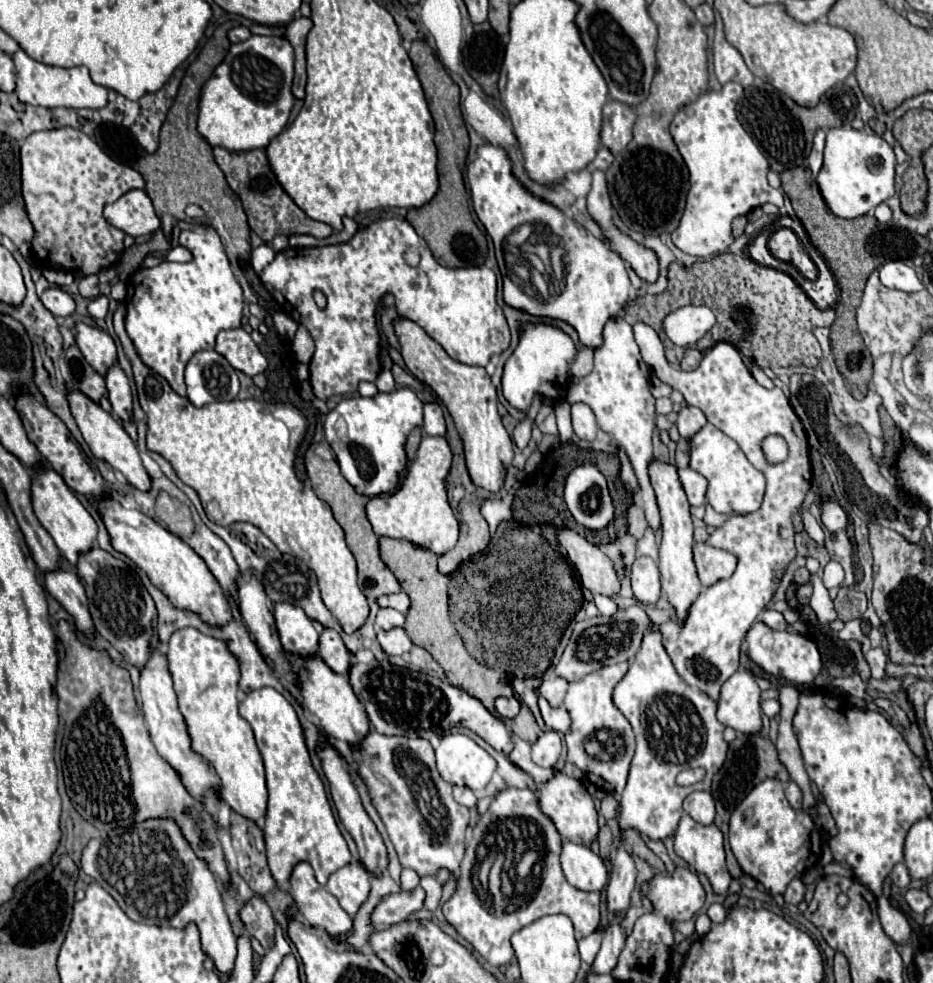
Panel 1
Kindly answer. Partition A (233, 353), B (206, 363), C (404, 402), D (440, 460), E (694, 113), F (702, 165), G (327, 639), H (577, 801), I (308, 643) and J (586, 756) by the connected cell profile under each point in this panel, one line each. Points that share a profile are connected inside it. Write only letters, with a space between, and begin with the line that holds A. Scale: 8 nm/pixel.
A
B
C
D
E F
G
H
I
J

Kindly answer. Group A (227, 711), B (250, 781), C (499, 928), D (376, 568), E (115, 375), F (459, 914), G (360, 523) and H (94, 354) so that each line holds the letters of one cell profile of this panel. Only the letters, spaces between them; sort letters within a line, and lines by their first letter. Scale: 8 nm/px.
A B
C F
D G
E
H

